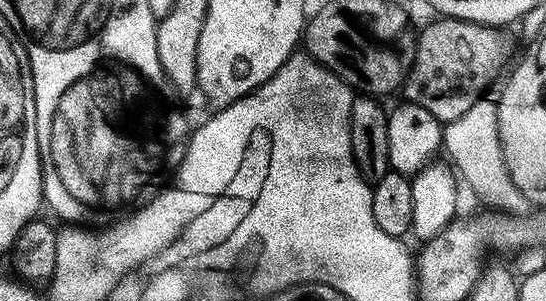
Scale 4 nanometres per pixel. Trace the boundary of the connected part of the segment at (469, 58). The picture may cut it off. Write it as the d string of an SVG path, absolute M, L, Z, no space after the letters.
M446 16L436 17L436 22L431 22L427 27L422 31L421 29L417 34L417 41L415 44L415 58L411 61L411 71L407 74L407 78L403 82L401 87L401 94L404 94L402 97L408 102L417 104L418 106L424 106L429 108L429 112L433 112L433 116L436 118L440 124L446 124L453 120L457 120L459 116L468 112L469 108L473 107L473 104L477 103L477 100L481 97L484 97L488 93L491 81L498 76L499 73L502 75L504 73L503 65L507 62L507 42L503 39L504 31L502 29L486 26L480 22L467 22L464 18L449 18Z

